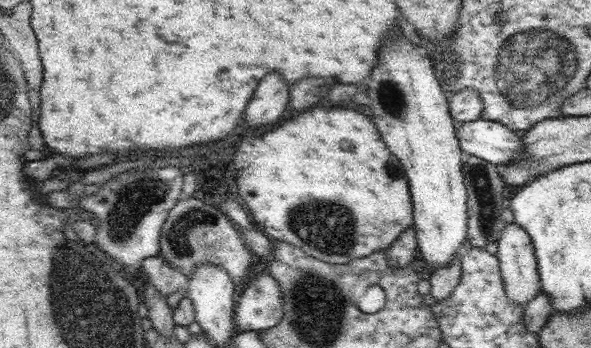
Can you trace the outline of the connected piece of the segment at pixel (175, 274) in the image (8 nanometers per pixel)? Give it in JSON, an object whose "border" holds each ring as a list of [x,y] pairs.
{"border":[[[161,255],[146,257],[142,261],[142,271],[147,281],[165,296],[181,289],[188,289],[189,277]]]}

